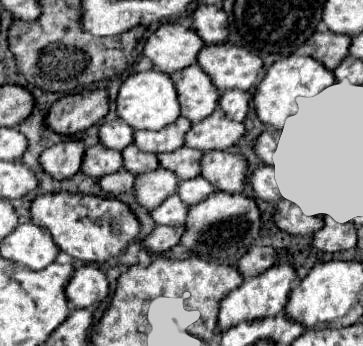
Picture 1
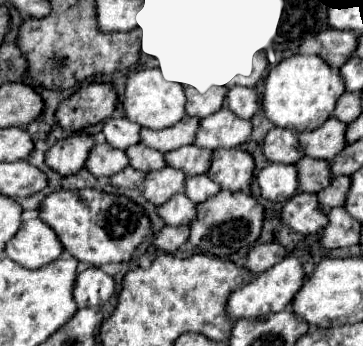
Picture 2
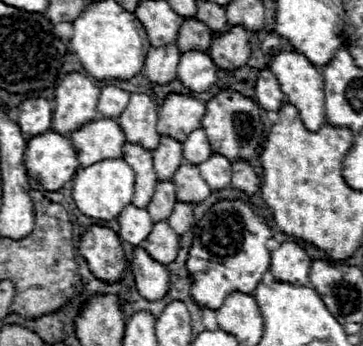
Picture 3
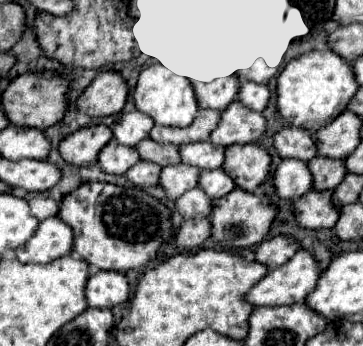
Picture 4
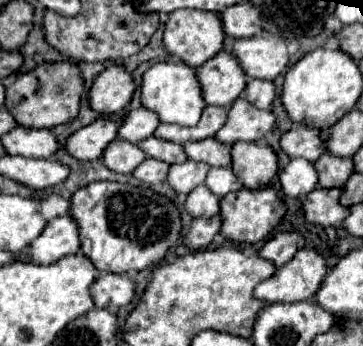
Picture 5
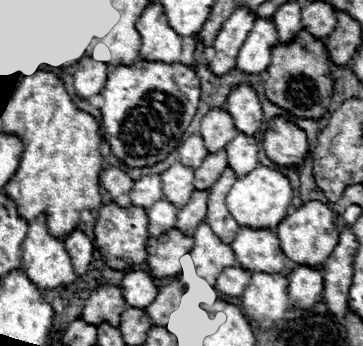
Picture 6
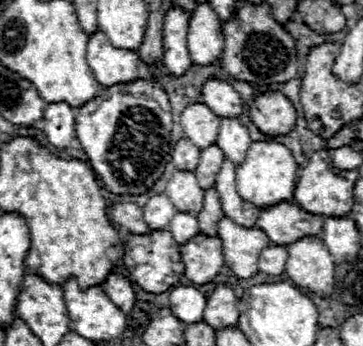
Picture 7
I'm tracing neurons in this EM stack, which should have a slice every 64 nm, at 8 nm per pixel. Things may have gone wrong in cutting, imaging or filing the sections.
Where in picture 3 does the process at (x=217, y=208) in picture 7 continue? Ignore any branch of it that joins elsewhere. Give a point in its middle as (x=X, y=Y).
(x=168, y=155)

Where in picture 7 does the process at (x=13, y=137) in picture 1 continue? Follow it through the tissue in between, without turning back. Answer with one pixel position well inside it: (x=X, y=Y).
(x=204, y=31)

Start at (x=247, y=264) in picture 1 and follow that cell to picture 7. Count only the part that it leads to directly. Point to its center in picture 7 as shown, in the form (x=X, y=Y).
(x=118, y=290)

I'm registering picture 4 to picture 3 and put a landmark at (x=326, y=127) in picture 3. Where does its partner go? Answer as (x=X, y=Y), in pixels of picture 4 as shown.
(x=238, y=314)

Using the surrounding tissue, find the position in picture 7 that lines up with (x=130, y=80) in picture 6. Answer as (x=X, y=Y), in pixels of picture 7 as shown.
(x=98, y=106)

